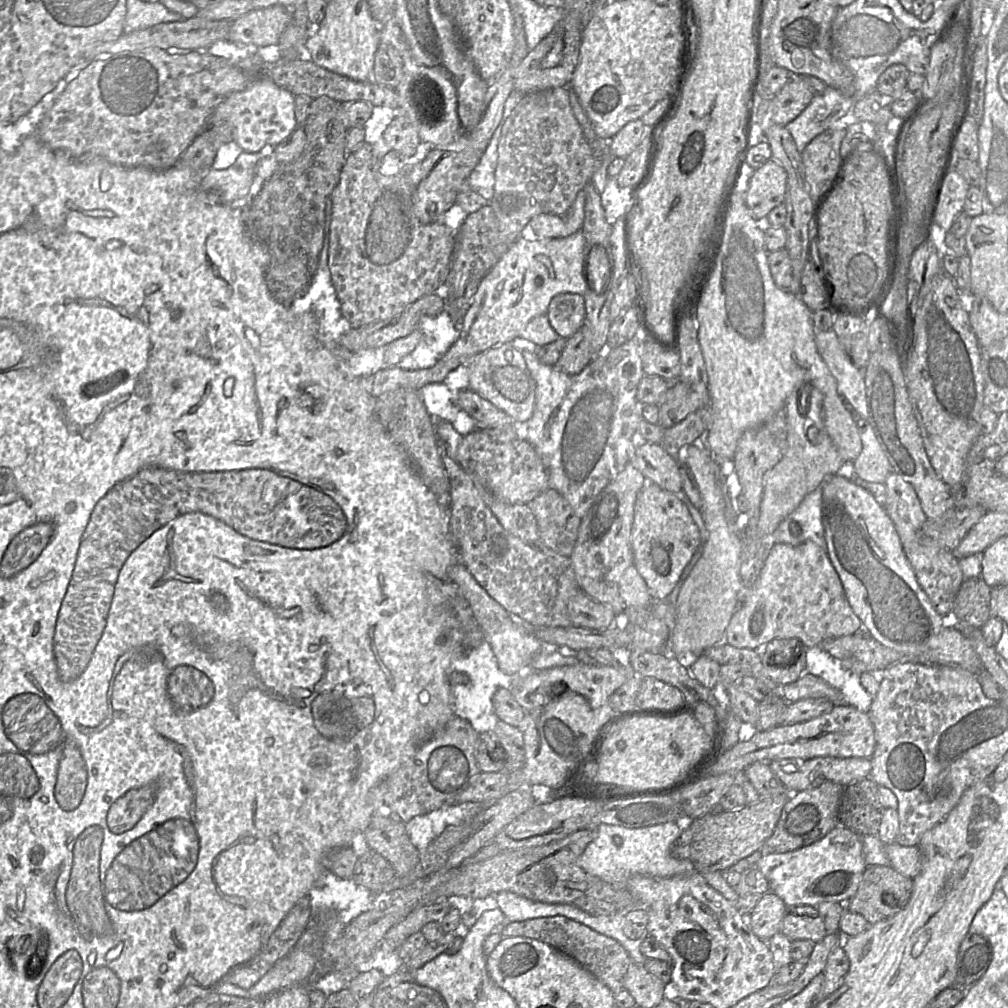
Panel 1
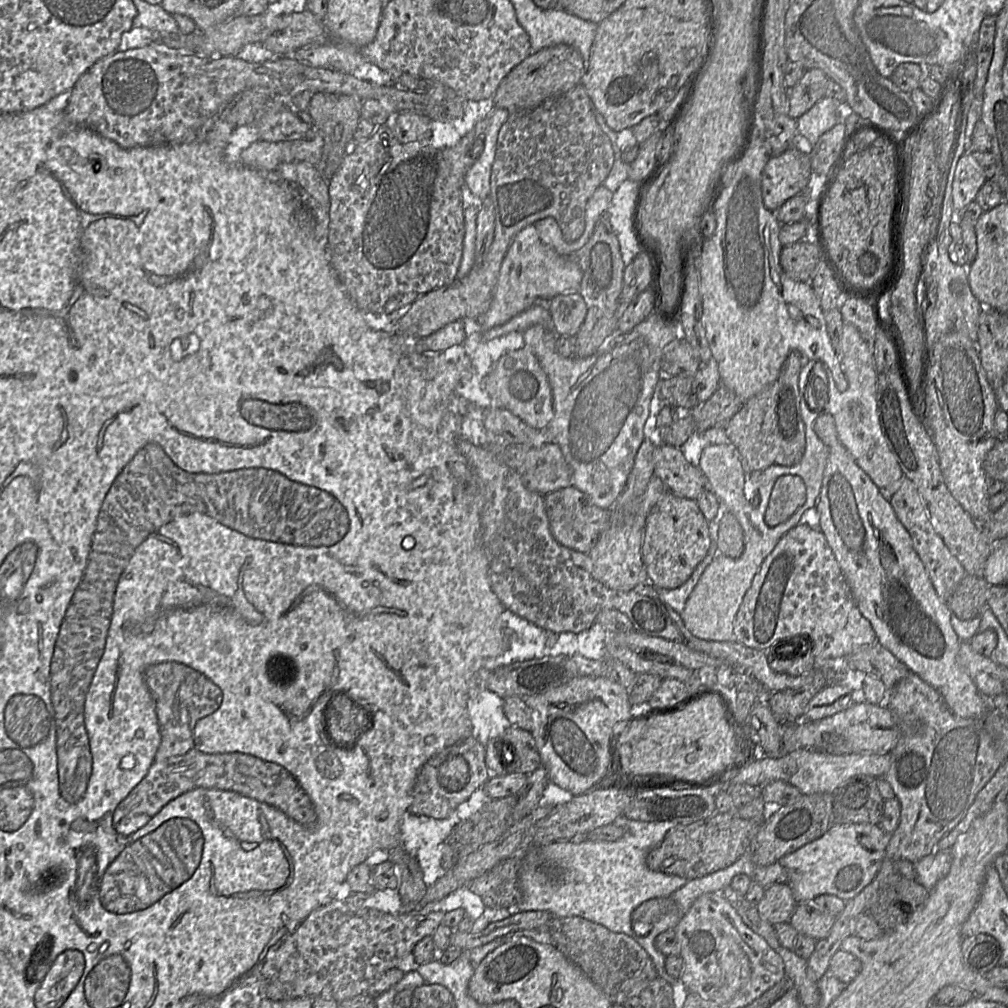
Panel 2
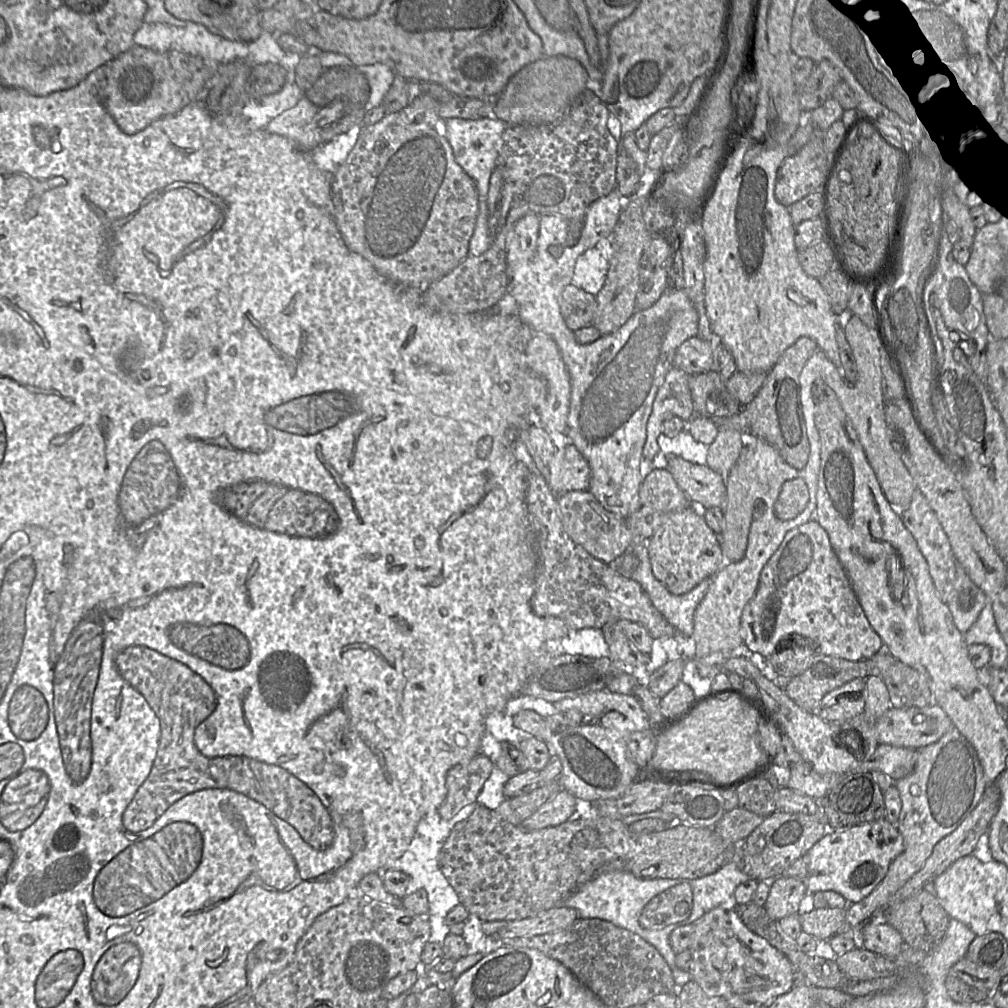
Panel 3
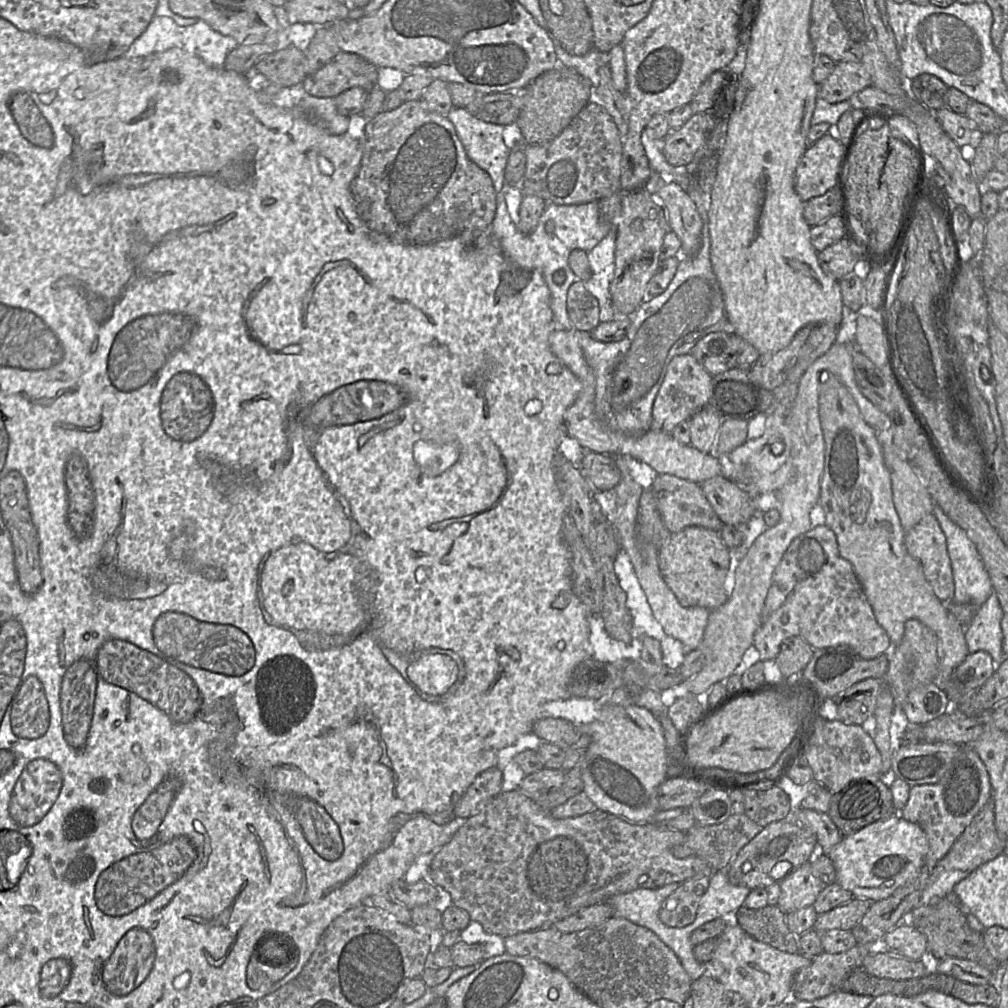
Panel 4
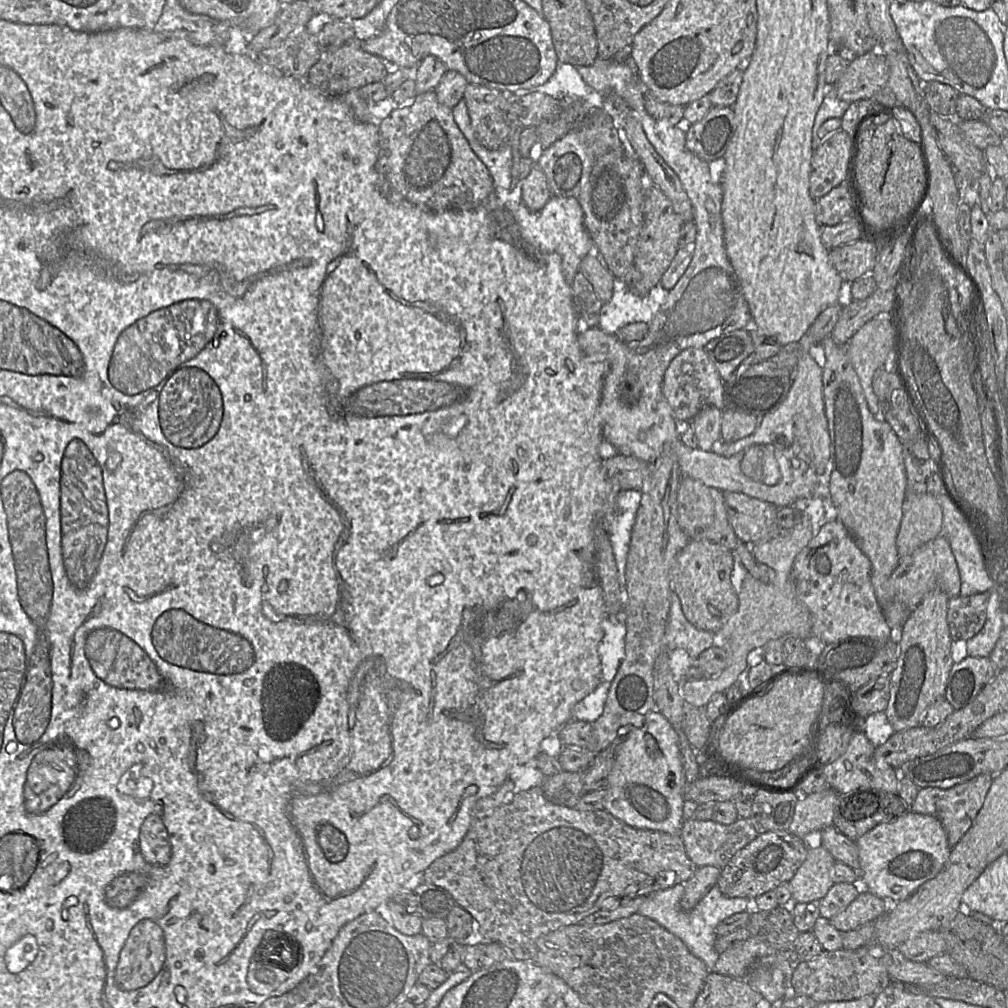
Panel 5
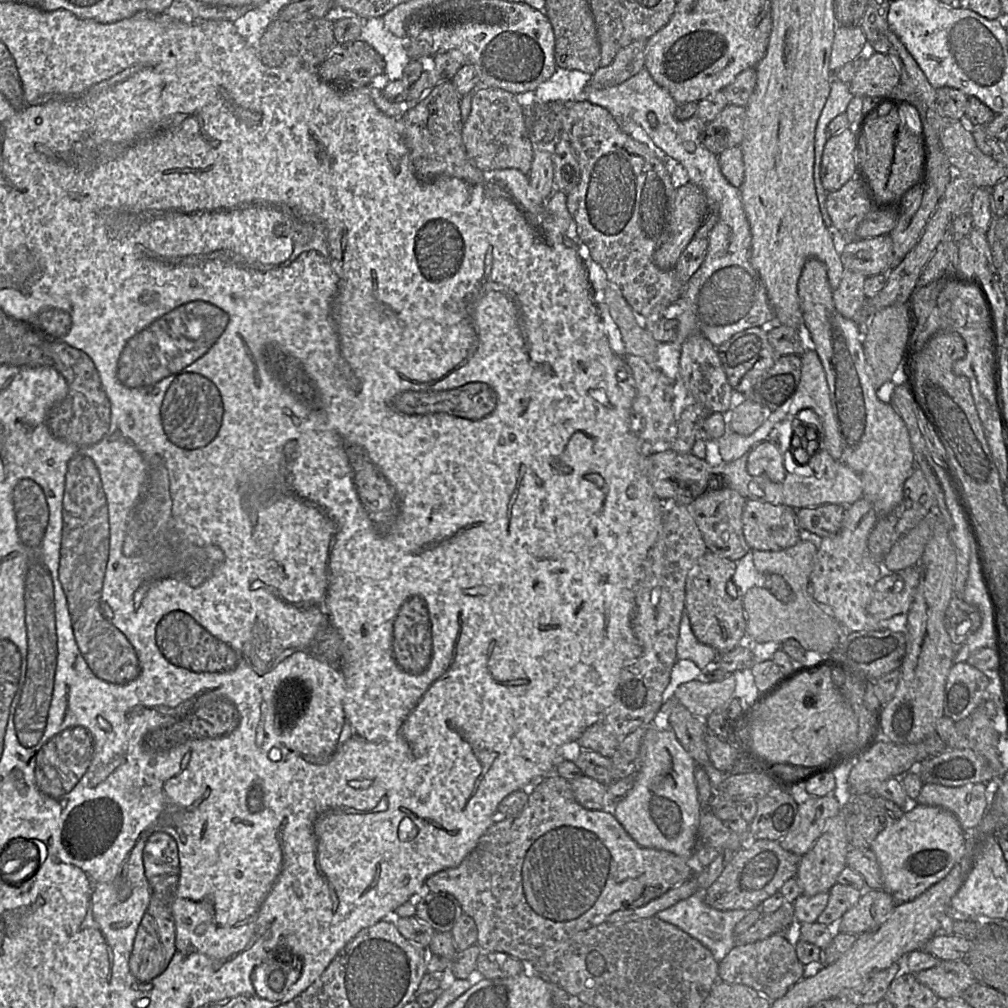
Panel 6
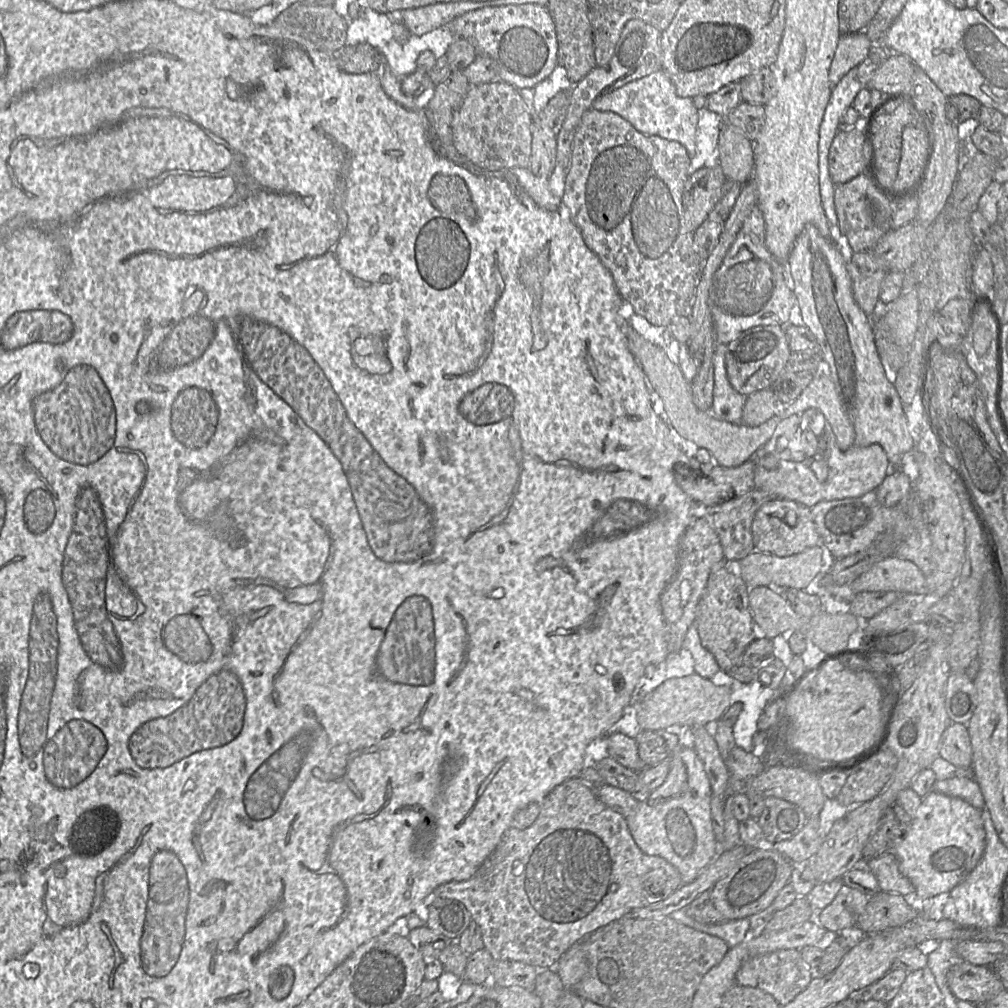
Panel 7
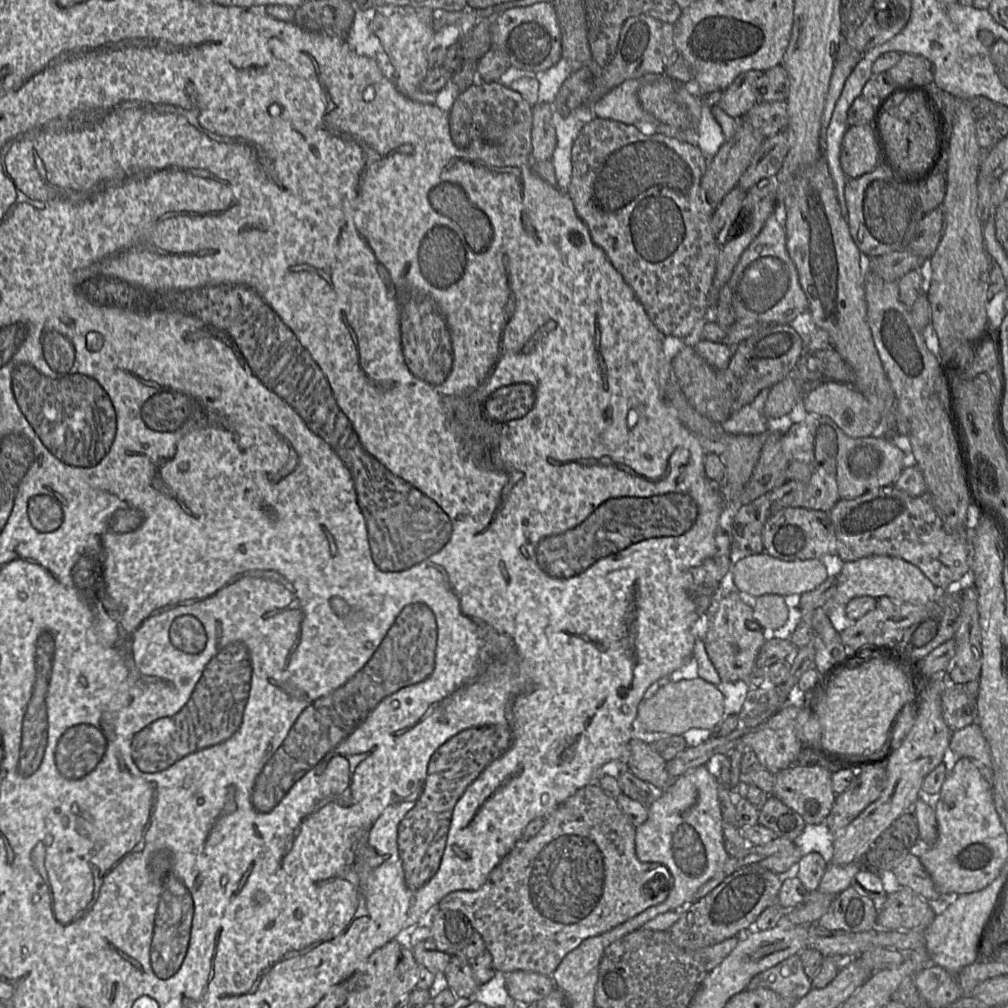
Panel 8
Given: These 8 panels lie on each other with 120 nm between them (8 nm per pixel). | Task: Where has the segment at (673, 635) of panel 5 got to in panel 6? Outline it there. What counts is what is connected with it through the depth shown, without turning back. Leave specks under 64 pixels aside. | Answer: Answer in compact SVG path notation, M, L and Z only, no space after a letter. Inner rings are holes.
M685 610L679 625L676 654L678 659L690 660L699 669L705 669L707 665L714 662L718 654L713 647L705 645L696 639Z

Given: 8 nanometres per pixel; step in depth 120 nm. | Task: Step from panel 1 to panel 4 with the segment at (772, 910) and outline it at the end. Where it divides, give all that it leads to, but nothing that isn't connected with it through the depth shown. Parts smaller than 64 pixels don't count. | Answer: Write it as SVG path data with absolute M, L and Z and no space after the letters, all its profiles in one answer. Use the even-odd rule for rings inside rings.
M810 862L803 863L779 884L781 893L776 906L785 914L813 905L826 886L813 874Z

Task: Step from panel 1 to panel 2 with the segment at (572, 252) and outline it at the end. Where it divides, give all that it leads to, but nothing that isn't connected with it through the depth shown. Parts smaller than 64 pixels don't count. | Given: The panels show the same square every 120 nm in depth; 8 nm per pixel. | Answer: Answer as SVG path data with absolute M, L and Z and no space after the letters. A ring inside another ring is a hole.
M534 224L527 226L510 244L500 267L492 303L476 321L483 331L502 325L537 302L548 302L561 293L579 293L582 278L578 260L558 254L540 240Z

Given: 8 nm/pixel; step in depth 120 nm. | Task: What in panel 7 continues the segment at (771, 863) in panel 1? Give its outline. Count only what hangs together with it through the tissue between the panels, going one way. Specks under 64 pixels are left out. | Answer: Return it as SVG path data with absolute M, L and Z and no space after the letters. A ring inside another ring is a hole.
M930 791L918 807L909 829L894 850L900 872L915 887L915 893L921 898L930 898L944 892L950 892L972 871L982 857L985 848L985 830L982 811L964 800Z

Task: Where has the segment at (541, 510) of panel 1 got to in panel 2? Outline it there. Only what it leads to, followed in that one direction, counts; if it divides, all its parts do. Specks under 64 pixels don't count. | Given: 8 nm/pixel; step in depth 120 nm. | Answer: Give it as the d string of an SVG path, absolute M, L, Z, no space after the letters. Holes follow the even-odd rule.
M574 486L546 494L544 500L552 536L559 544L572 550L589 553L610 524L610 509L596 506L585 493Z

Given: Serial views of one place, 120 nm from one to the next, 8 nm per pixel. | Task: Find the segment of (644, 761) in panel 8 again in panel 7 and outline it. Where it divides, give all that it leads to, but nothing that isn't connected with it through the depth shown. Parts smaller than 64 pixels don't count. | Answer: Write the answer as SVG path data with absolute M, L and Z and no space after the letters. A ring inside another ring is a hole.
M611 730L604 737L607 740L608 755L611 758L637 773L646 768L639 757L638 746L634 738Z

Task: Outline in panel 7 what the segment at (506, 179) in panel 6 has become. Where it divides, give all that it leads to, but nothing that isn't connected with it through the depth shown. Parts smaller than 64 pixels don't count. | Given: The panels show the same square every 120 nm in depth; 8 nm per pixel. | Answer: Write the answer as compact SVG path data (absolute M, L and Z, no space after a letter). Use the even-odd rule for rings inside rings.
M511 168L520 186L541 208L547 211L557 211L562 199L552 194L548 178L534 175L529 168Z

